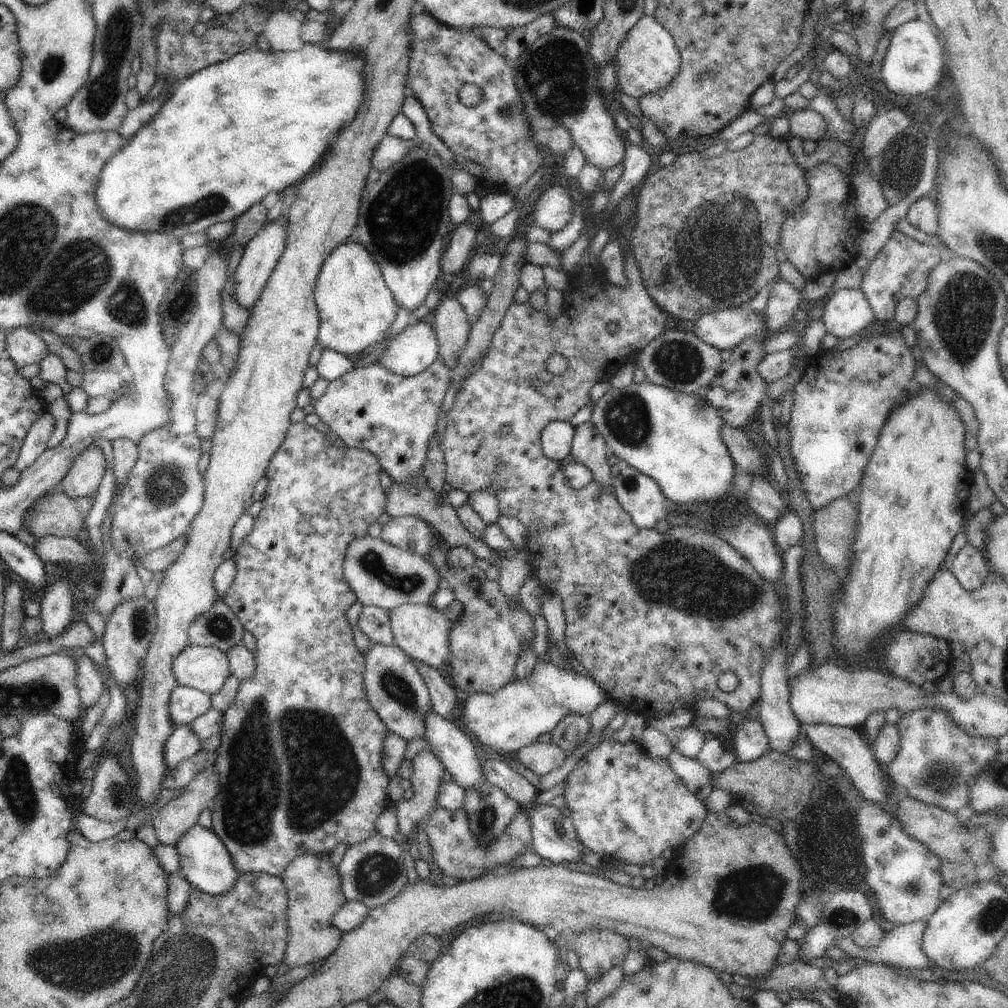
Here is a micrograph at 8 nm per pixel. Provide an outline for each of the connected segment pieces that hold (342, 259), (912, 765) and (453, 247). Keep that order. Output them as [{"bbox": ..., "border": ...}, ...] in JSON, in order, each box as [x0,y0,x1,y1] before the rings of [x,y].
[{"bbox":[315,239,399,359],"border":[[[352,239],[324,260],[315,285],[315,298],[320,314],[317,342],[323,350],[336,350],[354,359],[388,338],[399,309],[376,260],[362,244]]]},{"bbox":[886,708,998,815],"border":[[[922,708],[922,710],[904,713],[897,728],[900,748],[898,748],[894,762],[886,767],[894,784],[904,788],[908,797],[916,798],[928,806],[938,806],[938,808],[950,812],[950,815],[972,815],[974,812],[970,810],[970,804],[968,804],[972,784],[968,784],[968,782],[972,782],[980,774],[980,770],[996,756],[998,753],[997,740],[990,737],[970,737],[966,734],[966,730],[956,726],[956,722],[950,718],[948,712],[942,712],[938,708]]]},{"bbox":[440,220,479,274],"border":[[[466,220],[466,222],[458,224],[454,232],[450,234],[450,242],[448,242],[440,262],[443,274],[462,272],[462,268],[466,266],[466,259],[472,250],[472,245],[476,243],[479,225],[479,221]]]}]

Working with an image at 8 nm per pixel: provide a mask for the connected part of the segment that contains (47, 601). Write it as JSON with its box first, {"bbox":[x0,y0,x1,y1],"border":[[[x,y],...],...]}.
{"bbox":[40,578,74,640],"border":[[[60,578],[46,588],[40,616],[44,625],[43,635],[47,640],[56,640],[63,635],[72,620],[74,587],[70,586],[70,582],[68,578]]]}

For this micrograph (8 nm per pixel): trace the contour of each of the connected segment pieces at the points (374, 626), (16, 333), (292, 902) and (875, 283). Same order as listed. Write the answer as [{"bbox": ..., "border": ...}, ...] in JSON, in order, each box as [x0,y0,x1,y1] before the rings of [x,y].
[{"bbox":[358,607,394,645],"border":[[[364,607],[358,618],[358,628],[368,636],[372,644],[393,645],[394,632],[390,612],[384,608]]]},{"bbox":[5,327,49,367],"border":[[[28,327],[9,330],[6,344],[5,356],[9,357],[18,367],[42,363],[42,360],[49,354],[48,346],[41,336]]]},{"bbox":[281,854,347,970],"border":[[[329,854],[301,855],[290,862],[281,876],[289,894],[287,896],[287,922],[290,928],[288,948],[286,948],[282,964],[285,964],[289,970],[304,968],[326,959],[342,938],[343,933],[333,924],[332,918],[347,900],[342,893],[337,868],[332,866],[329,856]]]},{"bbox":[859,232,952,325],"border":[[[892,232],[876,258],[872,260],[872,264],[866,268],[859,288],[864,292],[874,318],[884,324],[895,325],[896,306],[903,299],[917,299],[924,290],[927,290],[930,272],[948,256],[952,256],[952,252],[942,244],[936,244],[936,247],[932,244],[922,244],[902,232]]]}]

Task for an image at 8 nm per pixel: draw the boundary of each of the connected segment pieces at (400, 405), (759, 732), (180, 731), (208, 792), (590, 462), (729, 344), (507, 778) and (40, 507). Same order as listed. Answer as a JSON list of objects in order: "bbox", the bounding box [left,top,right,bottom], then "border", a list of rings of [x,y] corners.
[{"bbox":[313,358,451,484],"border":[[[436,358],[427,370],[412,377],[396,374],[388,365],[382,368],[380,364],[372,364],[368,368],[351,369],[330,382],[320,399],[313,401],[314,412],[320,421],[330,428],[330,431],[338,438],[342,438],[345,447],[372,452],[380,460],[382,469],[390,475],[391,479],[396,484],[402,484],[408,480],[408,476],[410,478],[414,474],[424,476],[426,450],[436,432],[436,424],[450,380],[451,371],[446,370],[440,358]]]},{"bbox":[733,718,770,762],"border":[[[758,718],[746,720],[734,733],[733,752],[741,762],[753,762],[769,752],[770,742]]]},{"bbox":[164,724,202,774],"border":[[[190,724],[178,726],[166,742],[166,754],[164,754],[164,762],[168,766],[166,773],[172,774],[174,770],[178,770],[180,762],[196,754],[201,746],[202,742],[198,740],[198,734],[190,728]]]},{"bbox":[152,764,219,844],"border":[[[210,764],[180,790],[180,795],[173,797],[152,822],[160,844],[176,844],[182,834],[198,824],[198,816],[204,808],[213,808],[219,792],[218,770]]]},{"bbox":[572,421,614,491],"border":[[[591,421],[575,428],[572,456],[578,463],[585,465],[592,471],[594,480],[598,480],[604,486],[604,491],[606,488],[613,488],[614,478],[607,462],[609,451],[604,438]]]},{"bbox":[692,307,772,351],"border":[[[741,307],[702,314],[694,320],[692,329],[692,334],[701,342],[720,351],[734,351],[742,340],[760,332],[764,332],[765,337],[772,334],[766,326],[766,314]]]},{"bbox":[485,756,540,806],"border":[[[487,756],[485,759],[486,770],[488,776],[488,782],[491,786],[498,787],[501,790],[511,796],[512,799],[520,806],[524,806],[526,803],[538,798],[540,792],[534,788],[534,786],[518,771],[513,769],[510,764],[506,764],[506,760],[503,758],[494,758],[493,756]]]},{"bbox":[22,486,94,539],"border":[[[60,486],[52,488],[23,513],[22,531],[36,538],[52,535],[76,539],[82,528],[86,527],[86,518],[94,501],[94,495],[72,500]]]}]

